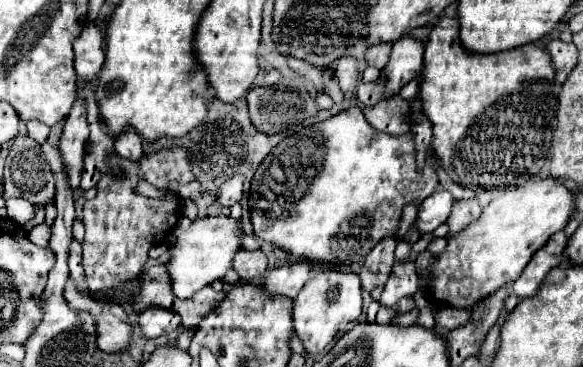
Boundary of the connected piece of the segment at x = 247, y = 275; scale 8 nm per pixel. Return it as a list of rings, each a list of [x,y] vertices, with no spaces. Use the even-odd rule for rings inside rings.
[[[242,249],[234,257],[232,267],[238,271],[240,281],[244,281],[244,283],[250,281],[252,284],[261,285],[264,280],[262,275],[268,269],[268,257],[262,251],[246,251],[246,249]]]

